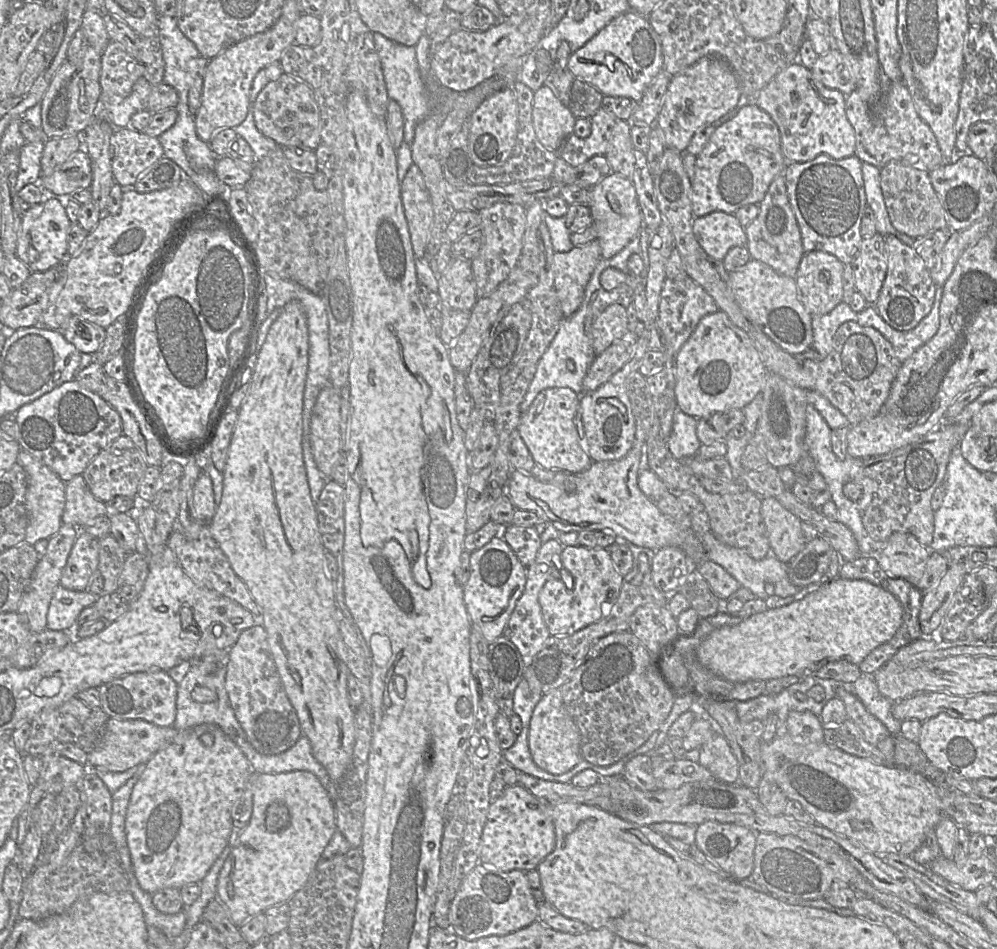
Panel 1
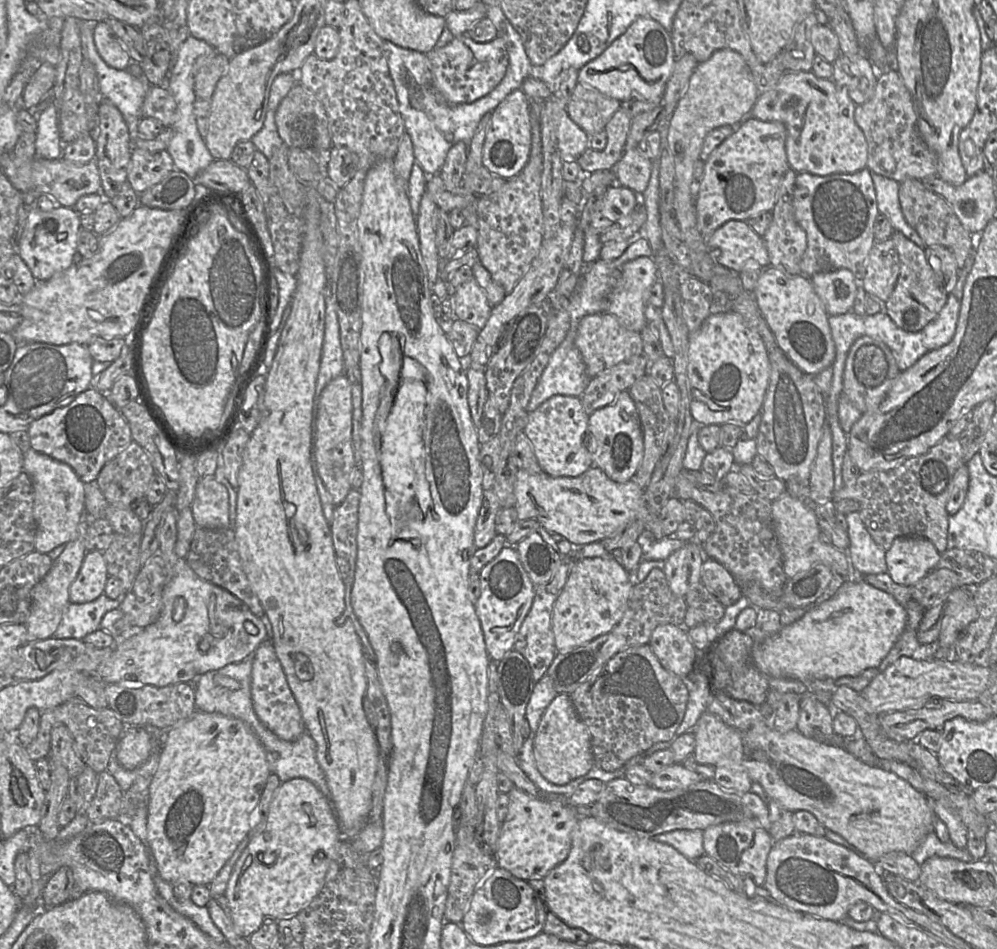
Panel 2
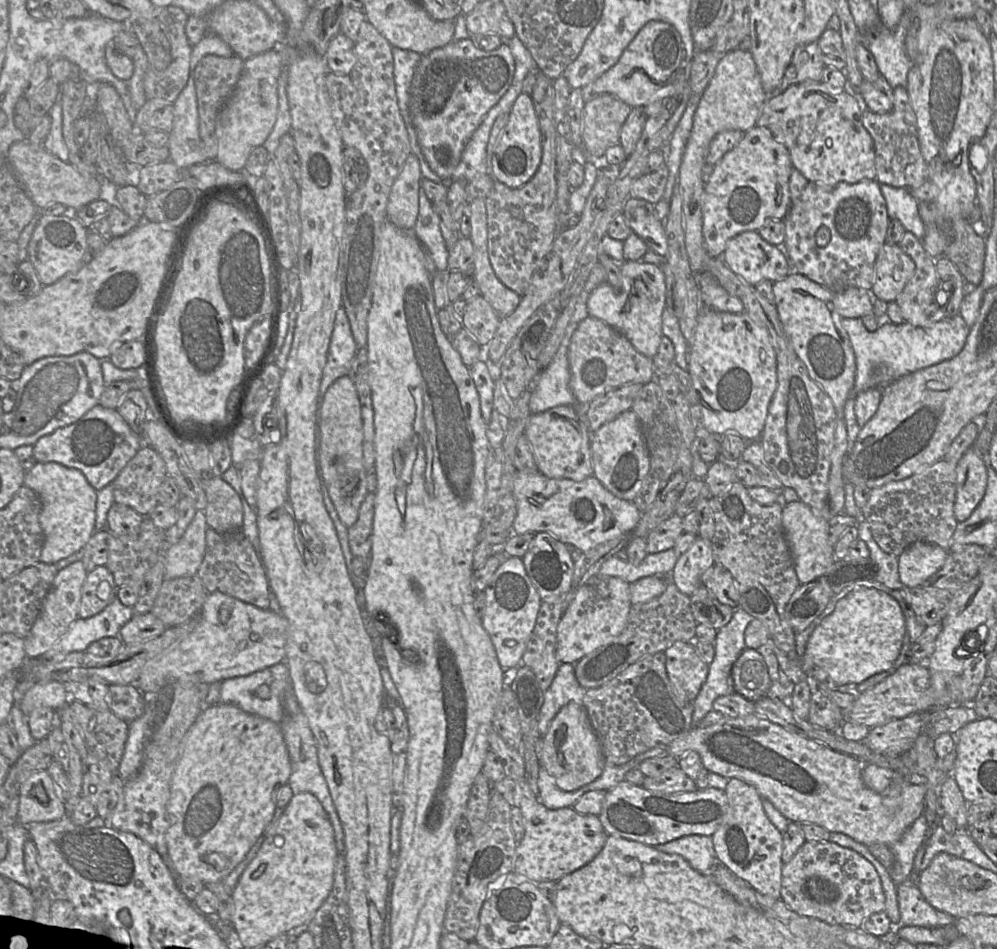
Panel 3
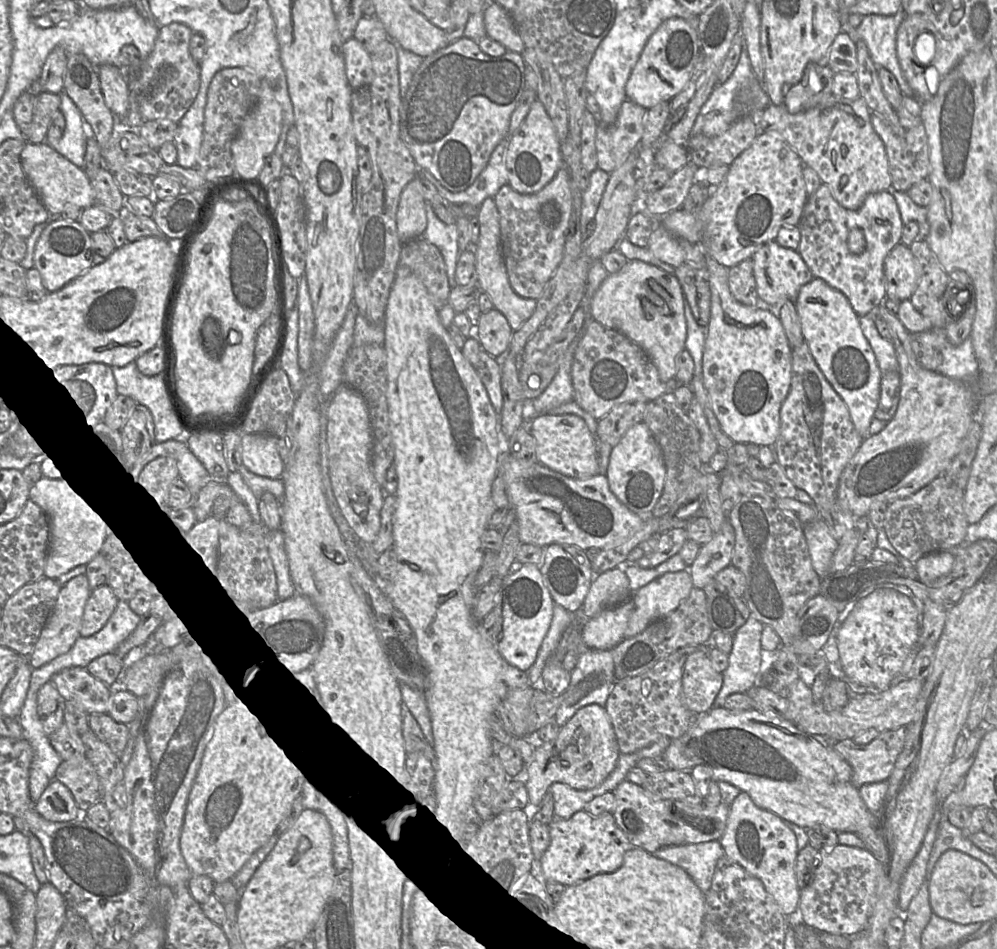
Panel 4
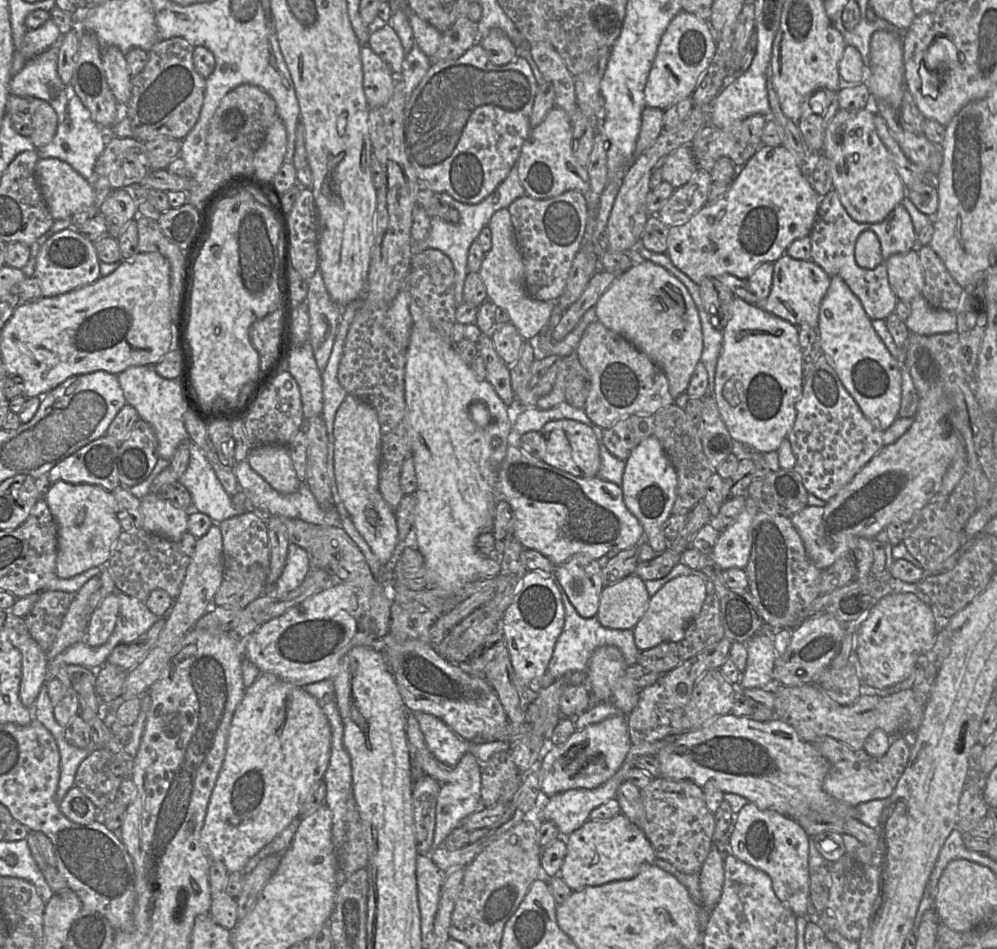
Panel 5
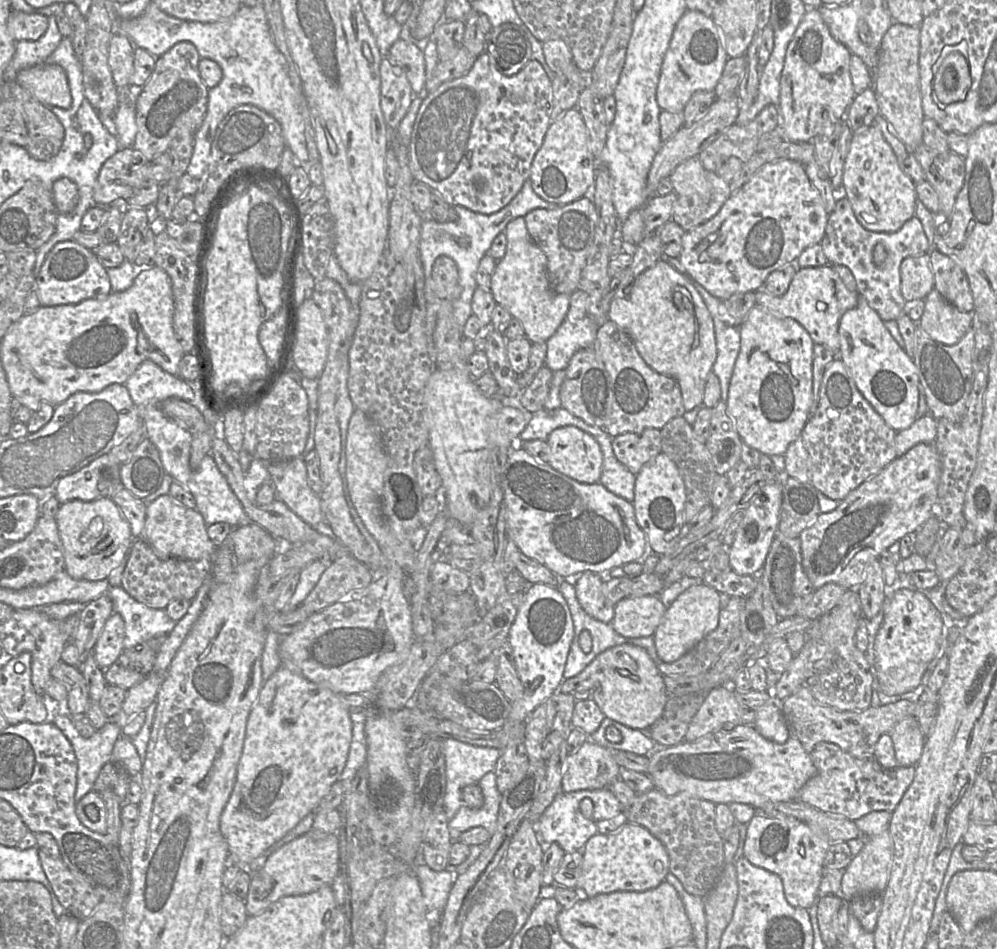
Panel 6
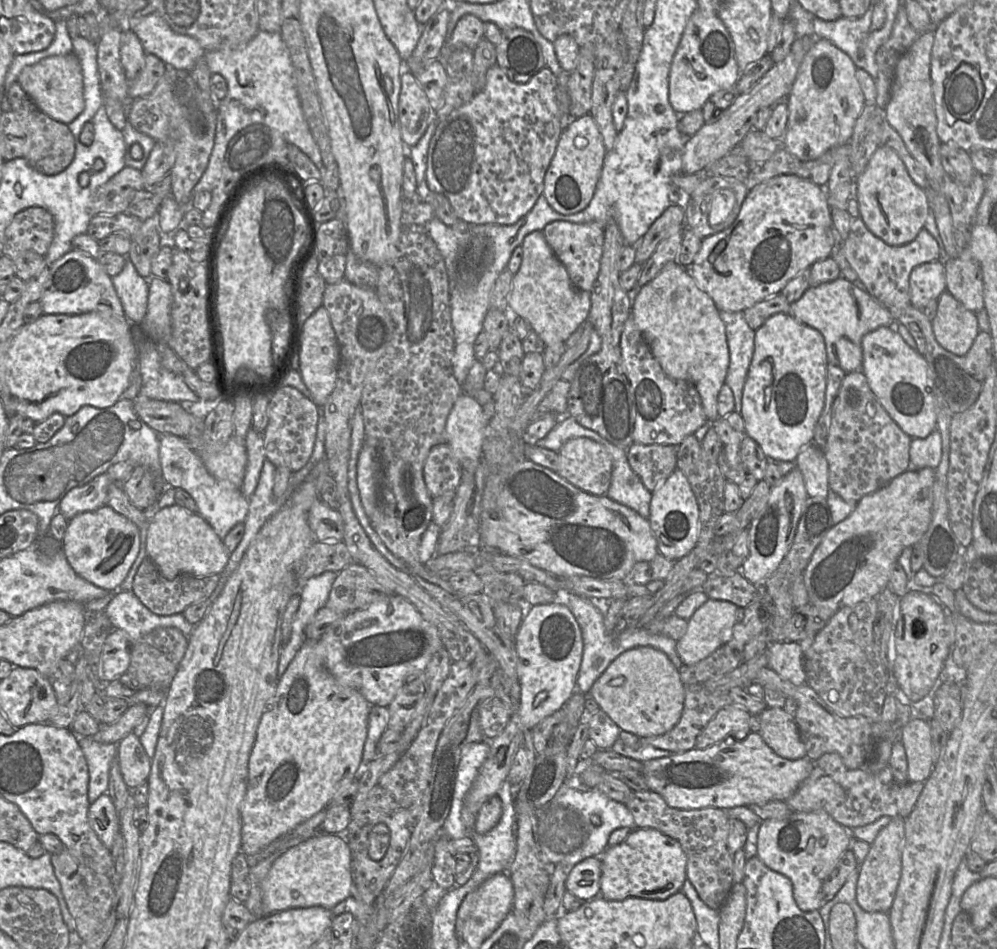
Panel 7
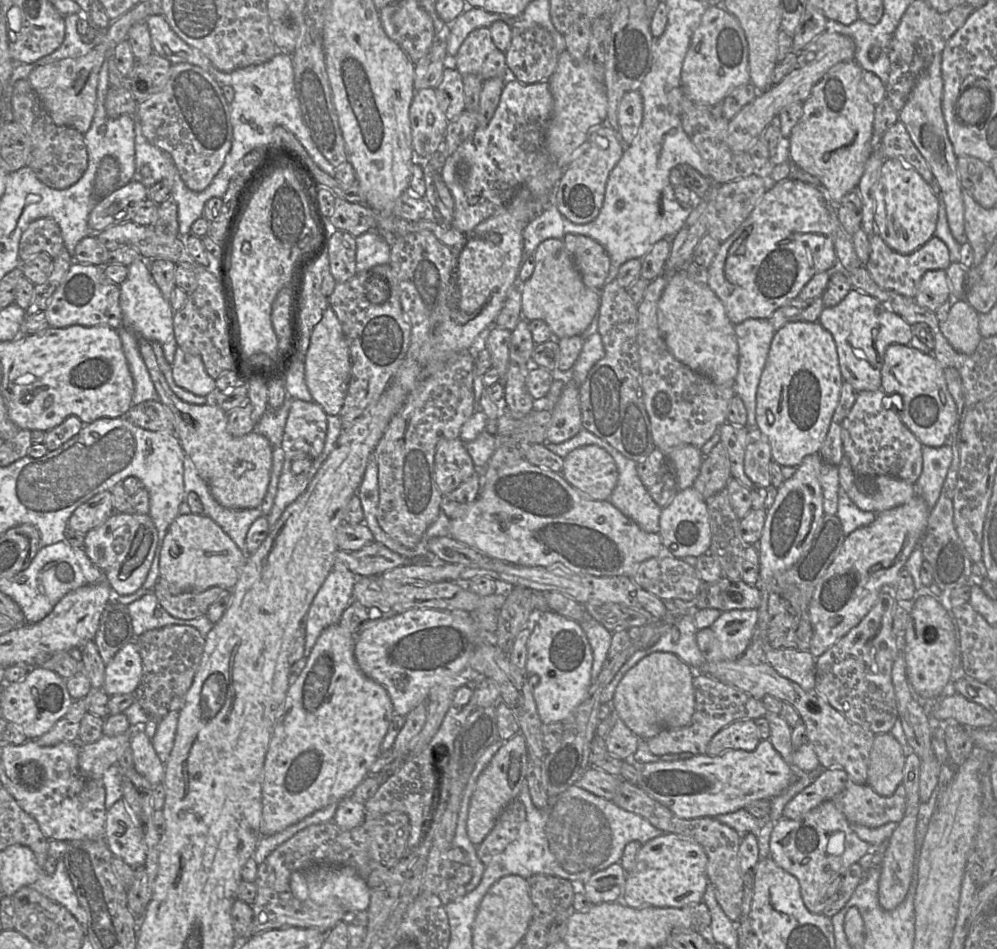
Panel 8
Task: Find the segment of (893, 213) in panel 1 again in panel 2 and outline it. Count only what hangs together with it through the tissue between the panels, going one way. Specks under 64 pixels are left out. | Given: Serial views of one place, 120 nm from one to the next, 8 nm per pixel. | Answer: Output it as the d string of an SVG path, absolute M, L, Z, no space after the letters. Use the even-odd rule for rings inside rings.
M906 179L899 184L899 202L907 223L919 234L926 247L942 246L949 249L956 259L958 270L963 268L966 261L971 259L977 235L968 232L962 226L950 204L938 194L927 189L921 180Z

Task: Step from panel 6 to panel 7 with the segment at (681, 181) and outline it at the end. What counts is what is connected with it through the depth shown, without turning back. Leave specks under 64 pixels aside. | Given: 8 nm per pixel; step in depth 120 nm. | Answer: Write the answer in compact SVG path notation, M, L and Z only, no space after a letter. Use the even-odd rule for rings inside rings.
M702 175L702 181L683 210L686 230L704 239L728 228L735 221L748 192L744 181L736 178Z

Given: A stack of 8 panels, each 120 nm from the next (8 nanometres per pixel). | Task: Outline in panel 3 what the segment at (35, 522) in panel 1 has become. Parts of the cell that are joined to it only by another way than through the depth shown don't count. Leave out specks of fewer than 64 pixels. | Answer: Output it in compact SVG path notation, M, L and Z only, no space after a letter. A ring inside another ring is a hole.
M37 462L29 471L25 471L24 485L38 495L42 504L39 522L44 532L44 545L40 561L46 564L55 564L82 551L96 531L97 491L90 485L86 477L79 470L58 463Z

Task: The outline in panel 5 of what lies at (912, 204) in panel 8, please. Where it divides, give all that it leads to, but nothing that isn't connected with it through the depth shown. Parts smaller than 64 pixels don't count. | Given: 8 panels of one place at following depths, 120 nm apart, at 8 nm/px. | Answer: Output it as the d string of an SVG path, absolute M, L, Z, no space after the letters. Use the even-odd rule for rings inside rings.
M865 108L858 111L849 111L840 109L836 112L833 118L829 121L825 133L824 133L824 145L822 150L823 156L828 160L830 165L830 171L832 175L833 190L835 190L840 198L840 201L846 209L849 216L856 222L859 223L880 223L885 220L889 213L898 205L900 205L903 199L907 196L907 189L901 181L898 173L893 166L888 150L883 142L880 140L874 124L874 111L871 108Z

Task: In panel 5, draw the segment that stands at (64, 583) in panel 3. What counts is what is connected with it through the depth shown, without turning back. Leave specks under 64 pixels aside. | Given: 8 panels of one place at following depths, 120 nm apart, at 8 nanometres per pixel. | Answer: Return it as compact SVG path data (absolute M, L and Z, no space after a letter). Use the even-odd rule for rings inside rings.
M97 575L88 580L82 588L72 596L72 601L63 618L57 636L50 649L46 652L49 660L86 638L89 623L88 604L98 584L99 577Z

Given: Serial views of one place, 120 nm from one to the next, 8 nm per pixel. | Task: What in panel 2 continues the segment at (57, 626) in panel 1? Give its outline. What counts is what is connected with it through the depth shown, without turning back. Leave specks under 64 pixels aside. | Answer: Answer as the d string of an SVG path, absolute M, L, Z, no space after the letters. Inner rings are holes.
M105 595L84 604L70 603L54 637L83 641L85 636L101 629L101 621L107 612L118 608L119 601Z

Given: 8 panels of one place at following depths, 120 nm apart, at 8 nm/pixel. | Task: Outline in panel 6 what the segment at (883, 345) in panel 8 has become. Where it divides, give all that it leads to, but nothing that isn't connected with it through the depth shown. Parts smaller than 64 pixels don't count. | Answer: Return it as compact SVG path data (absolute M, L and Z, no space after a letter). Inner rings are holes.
M833 265L798 268L788 290L780 297L759 289L755 293L756 306L777 316L797 321L809 333L814 343L822 344L833 351L837 357L839 350L839 321L842 315L858 303L858 292L850 291L834 271Z

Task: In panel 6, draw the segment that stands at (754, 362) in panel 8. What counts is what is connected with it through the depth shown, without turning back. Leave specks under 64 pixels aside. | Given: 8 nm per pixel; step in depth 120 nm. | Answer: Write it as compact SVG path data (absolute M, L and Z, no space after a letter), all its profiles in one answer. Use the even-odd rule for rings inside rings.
M663 256L661 260L672 265L678 272L683 274L697 289L707 306L714 323L715 339L717 347L717 357L713 364L712 373L718 378L721 388L721 401L725 404L728 398L728 389L736 359L741 345L739 327L728 325L720 319L719 304L720 299L713 297L699 283L697 283L686 272L679 259Z

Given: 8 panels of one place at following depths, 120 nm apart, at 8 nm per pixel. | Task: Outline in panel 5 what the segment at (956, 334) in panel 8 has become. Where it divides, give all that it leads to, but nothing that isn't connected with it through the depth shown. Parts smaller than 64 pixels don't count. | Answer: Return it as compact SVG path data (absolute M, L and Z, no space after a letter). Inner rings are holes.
M920 294L910 301L911 313L905 320L909 331L932 335L953 332L957 329L955 311L932 307Z

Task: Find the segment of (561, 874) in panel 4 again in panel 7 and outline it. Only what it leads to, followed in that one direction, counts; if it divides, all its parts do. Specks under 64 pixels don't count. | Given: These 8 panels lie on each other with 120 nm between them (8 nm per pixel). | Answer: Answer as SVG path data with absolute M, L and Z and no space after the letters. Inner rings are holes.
M653 828L632 829L620 844L608 846L600 860L600 895L609 900L624 900L631 897L666 900L681 892L687 880L687 857L680 843Z

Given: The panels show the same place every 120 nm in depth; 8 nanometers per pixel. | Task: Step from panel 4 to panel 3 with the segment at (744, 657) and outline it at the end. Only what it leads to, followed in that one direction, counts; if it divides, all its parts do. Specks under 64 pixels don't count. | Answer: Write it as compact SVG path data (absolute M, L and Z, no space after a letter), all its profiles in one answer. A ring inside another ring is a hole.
M737 608L734 609L733 616L729 623L717 630L716 639L714 642L715 657L712 663L709 664L707 679L694 700L692 727L697 725L710 711L713 710L713 702L718 697L734 693L731 671L737 658L747 647L744 640L744 633L752 619L753 617L749 615L744 609Z

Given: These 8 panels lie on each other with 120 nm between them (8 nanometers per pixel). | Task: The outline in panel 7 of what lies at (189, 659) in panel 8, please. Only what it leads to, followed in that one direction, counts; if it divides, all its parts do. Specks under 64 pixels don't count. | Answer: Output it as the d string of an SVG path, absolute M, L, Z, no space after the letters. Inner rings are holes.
M173 627L157 628L138 639L131 645L131 662L128 673L131 673L143 688L152 688L167 692L178 666L186 652L188 636Z

